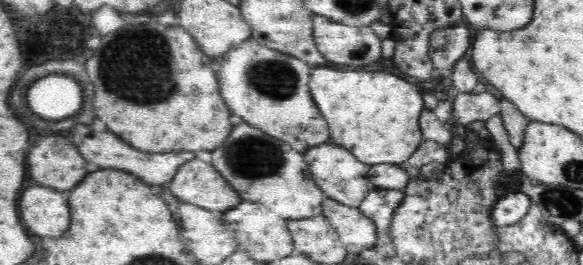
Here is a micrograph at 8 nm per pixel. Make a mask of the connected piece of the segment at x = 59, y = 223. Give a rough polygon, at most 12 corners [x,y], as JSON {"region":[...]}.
{"region":[[27,187],[19,197],[23,225],[39,237],[69,227],[65,192]]}

